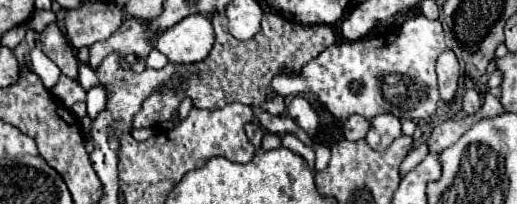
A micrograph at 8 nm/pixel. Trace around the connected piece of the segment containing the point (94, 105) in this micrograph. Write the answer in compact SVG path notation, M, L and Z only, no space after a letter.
M96 84L88 90L86 96L86 104L88 104L88 116L94 120L98 116L98 112L106 106L106 88L102 84Z

